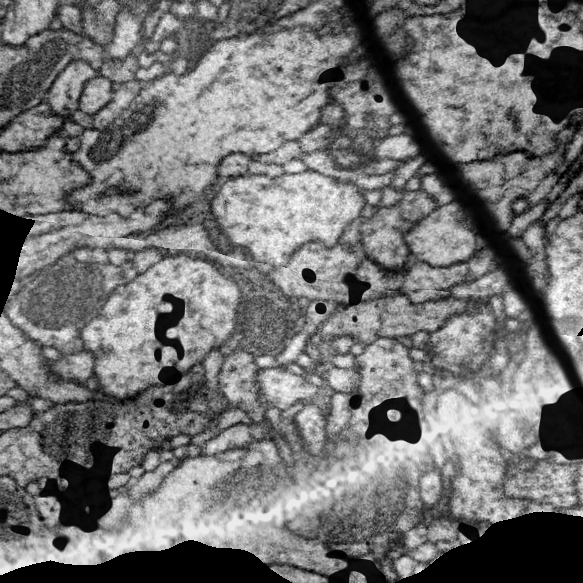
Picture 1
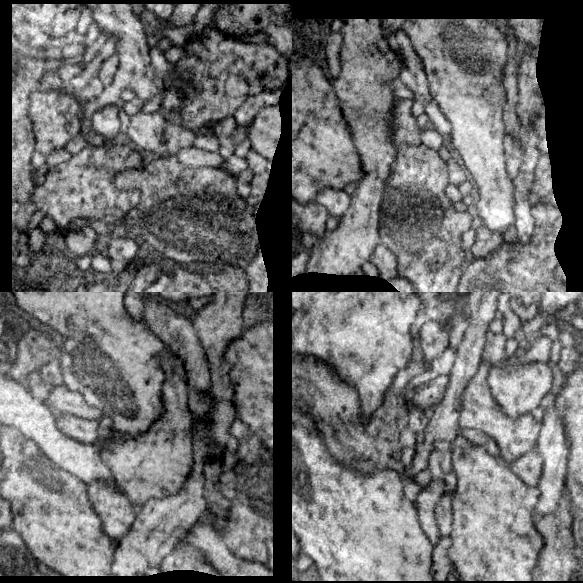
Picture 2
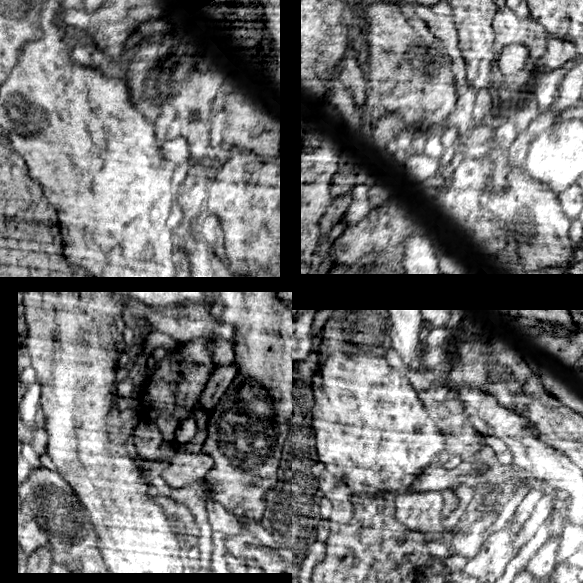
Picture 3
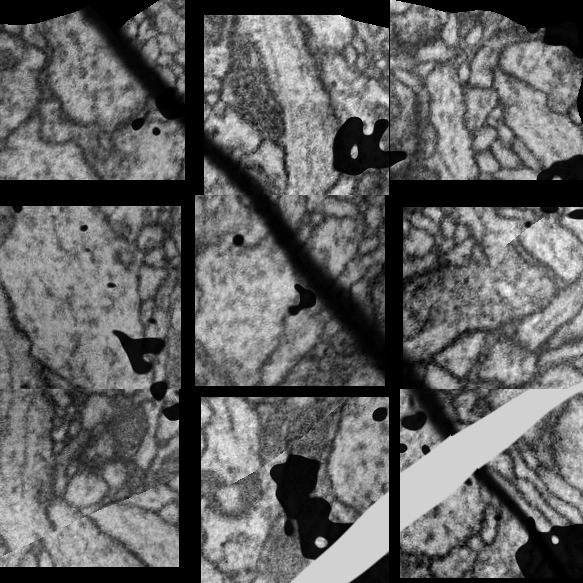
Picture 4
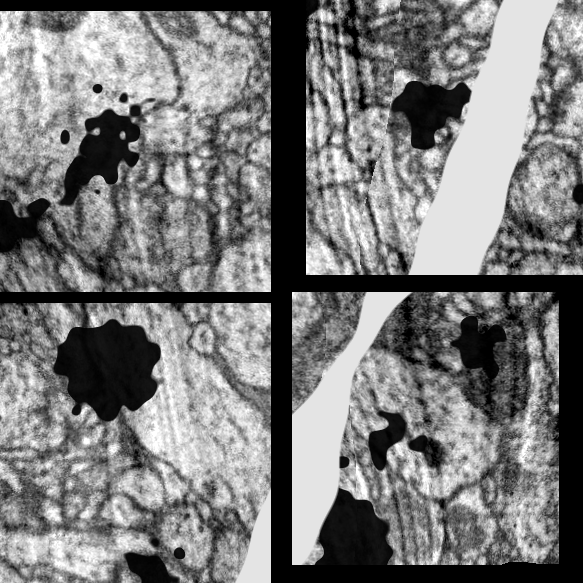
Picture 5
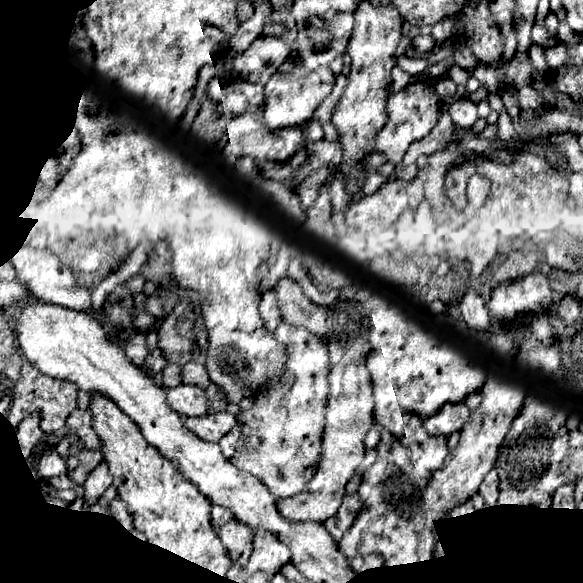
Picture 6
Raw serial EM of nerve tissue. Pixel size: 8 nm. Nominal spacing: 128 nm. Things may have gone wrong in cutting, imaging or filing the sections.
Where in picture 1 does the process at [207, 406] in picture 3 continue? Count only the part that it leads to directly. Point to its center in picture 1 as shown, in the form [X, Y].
[233, 164]

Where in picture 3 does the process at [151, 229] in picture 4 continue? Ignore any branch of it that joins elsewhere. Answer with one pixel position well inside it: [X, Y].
[177, 150]

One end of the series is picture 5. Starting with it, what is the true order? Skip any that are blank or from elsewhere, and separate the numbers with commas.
5, 1, 2, 6, 4, 3

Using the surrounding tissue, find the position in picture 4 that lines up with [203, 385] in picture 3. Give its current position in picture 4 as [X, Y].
[139, 439]

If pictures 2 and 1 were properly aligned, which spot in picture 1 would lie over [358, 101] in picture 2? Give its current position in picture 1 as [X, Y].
[195, 384]

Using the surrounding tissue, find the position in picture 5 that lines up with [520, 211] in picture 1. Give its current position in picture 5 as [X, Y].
[226, 24]

